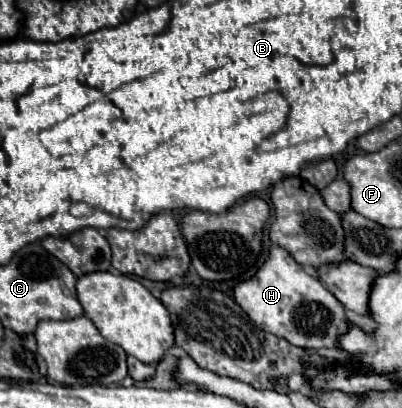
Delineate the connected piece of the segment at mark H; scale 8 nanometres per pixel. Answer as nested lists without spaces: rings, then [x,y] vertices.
[[[279,245],[271,247],[267,263],[253,279],[235,285],[233,295],[257,327],[283,337],[301,349],[337,349],[339,337],[349,331],[345,307],[341,307],[337,297],[325,289],[319,279],[307,275],[303,267]]]

